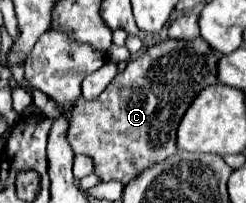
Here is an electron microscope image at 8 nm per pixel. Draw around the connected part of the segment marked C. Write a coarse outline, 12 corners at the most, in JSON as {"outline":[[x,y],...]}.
{"outline":[[201,37],[165,39],[93,101],[67,141],[103,181],[177,151],[187,105],[217,83]]}

